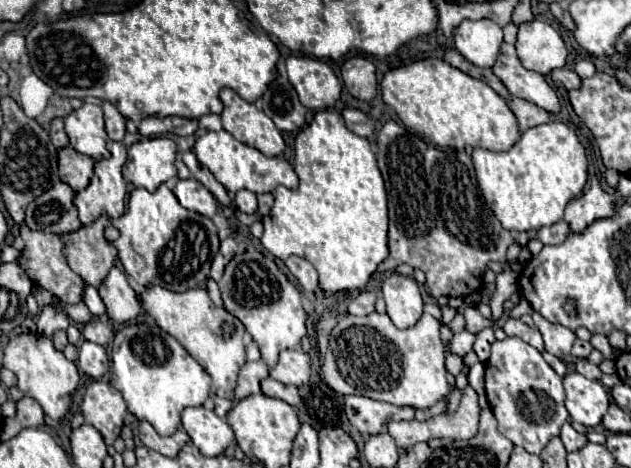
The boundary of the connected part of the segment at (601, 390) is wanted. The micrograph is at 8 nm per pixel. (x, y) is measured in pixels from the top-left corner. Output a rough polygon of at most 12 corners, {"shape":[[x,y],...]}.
{"shape":[[565,375],[565,405],[585,427],[601,423],[609,393],[601,381]]}

